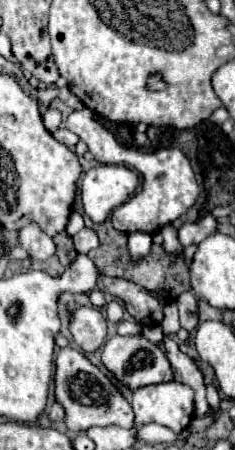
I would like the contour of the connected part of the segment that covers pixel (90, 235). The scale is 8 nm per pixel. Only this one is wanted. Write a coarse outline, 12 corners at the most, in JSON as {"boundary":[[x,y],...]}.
{"boundary":[[90,228],[73,236],[75,250],[87,254],[96,248],[98,236]]}

